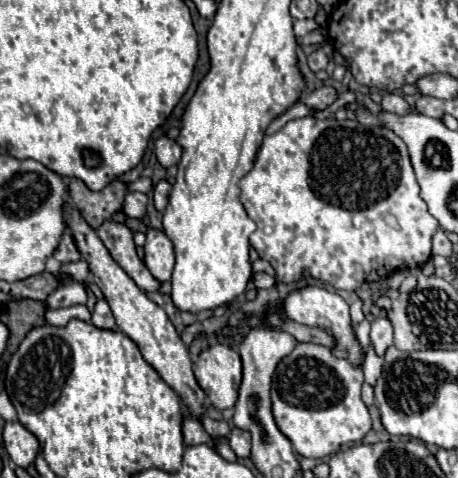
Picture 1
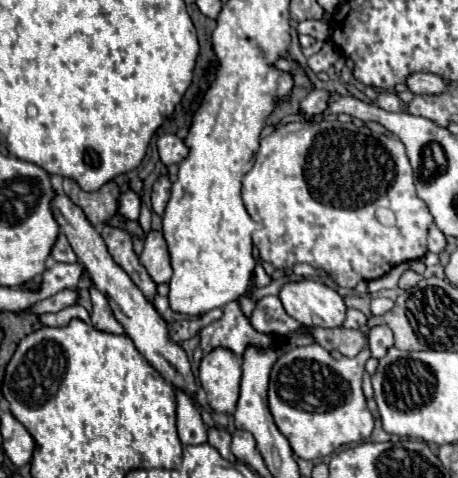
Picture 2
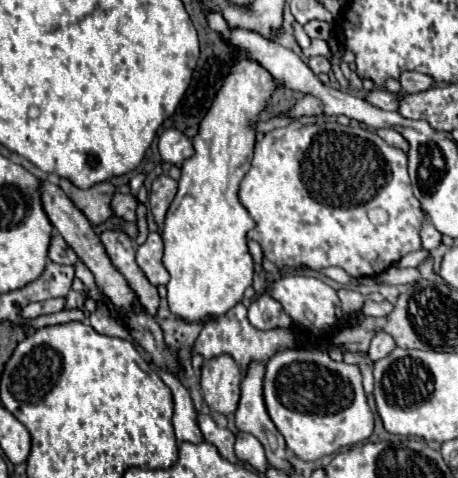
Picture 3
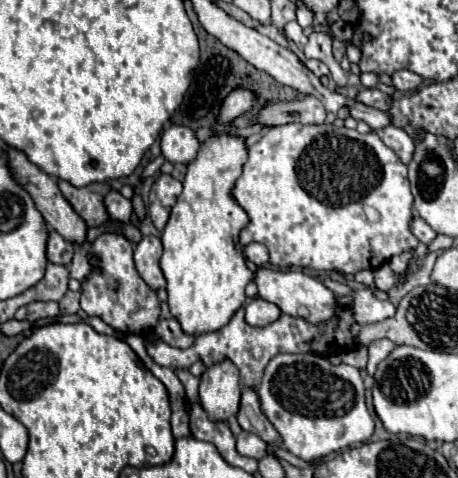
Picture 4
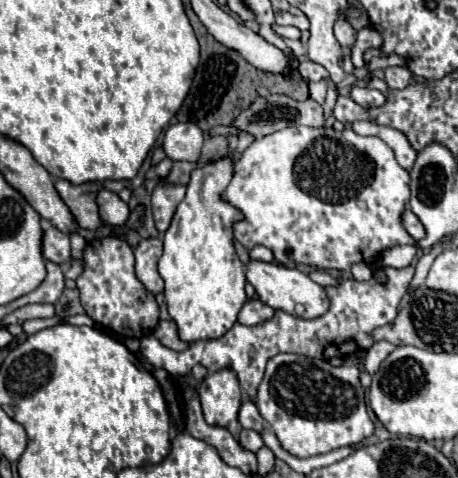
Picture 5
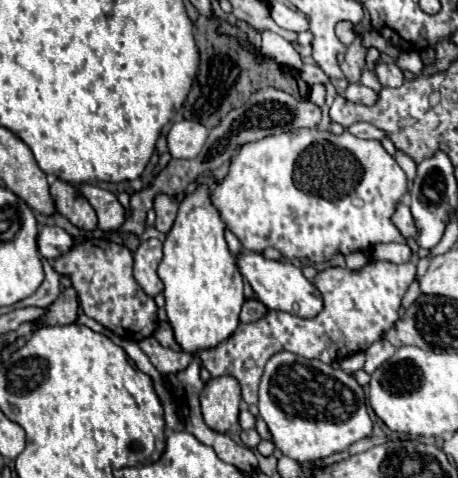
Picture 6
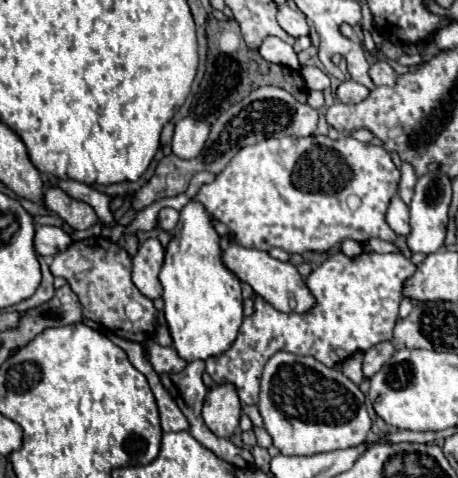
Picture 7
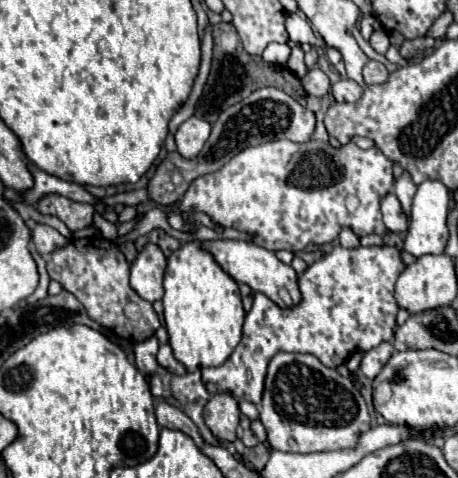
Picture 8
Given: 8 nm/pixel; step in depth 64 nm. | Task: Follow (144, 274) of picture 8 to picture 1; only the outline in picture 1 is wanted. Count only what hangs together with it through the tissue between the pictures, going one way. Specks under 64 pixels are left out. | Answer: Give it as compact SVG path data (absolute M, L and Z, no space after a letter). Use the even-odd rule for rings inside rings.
M148 228L144 244L144 264L160 282L168 282L174 268L174 246L162 230Z

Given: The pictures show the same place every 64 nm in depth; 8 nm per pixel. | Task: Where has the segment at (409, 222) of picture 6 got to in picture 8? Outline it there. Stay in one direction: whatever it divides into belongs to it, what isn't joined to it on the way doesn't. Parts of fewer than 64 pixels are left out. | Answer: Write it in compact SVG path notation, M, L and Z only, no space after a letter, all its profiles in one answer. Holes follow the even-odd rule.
M392 192L382 200L382 214L384 214L384 224L386 228L390 228L390 232L408 230L408 216Z

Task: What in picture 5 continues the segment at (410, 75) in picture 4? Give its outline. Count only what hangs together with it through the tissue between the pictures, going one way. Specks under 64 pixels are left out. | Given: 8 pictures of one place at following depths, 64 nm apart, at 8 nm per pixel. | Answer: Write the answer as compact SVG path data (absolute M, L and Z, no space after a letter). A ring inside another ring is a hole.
M394 66L394 68L386 68L386 84L390 88L406 88L410 82L414 82L414 74L408 68L402 66Z

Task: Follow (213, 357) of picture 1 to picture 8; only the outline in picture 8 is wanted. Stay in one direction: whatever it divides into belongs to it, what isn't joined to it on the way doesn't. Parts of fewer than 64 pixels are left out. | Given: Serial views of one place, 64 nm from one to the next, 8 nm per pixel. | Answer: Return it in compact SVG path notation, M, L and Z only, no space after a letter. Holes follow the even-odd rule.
M230 392L212 394L208 404L204 406L204 420L218 440L234 442L240 420L238 400Z

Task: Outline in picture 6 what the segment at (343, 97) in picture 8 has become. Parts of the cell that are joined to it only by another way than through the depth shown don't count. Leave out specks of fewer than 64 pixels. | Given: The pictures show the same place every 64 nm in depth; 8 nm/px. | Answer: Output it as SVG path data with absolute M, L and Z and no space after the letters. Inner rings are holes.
M348 84L346 92L344 92L344 98L350 100L350 102L358 102L358 104L364 104L364 106L372 106L376 104L378 100L378 92L362 86L362 84Z

